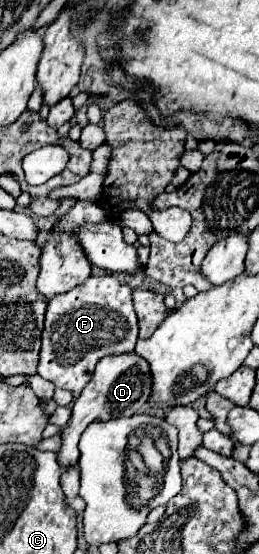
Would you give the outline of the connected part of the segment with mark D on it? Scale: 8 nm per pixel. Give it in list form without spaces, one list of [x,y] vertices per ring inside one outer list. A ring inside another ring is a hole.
[[[135,352],[101,358],[95,368],[93,380],[83,388],[81,396],[75,400],[67,426],[59,430],[59,436],[61,436],[61,448],[57,452],[59,464],[67,468],[69,464],[77,466],[77,460],[79,460],[77,442],[89,424],[97,420],[105,422],[119,416],[133,416],[147,402],[149,394],[151,394],[151,372],[149,372],[149,364],[143,358],[139,358]]]

